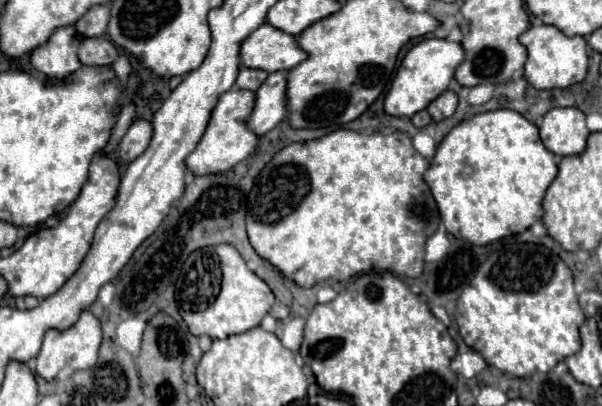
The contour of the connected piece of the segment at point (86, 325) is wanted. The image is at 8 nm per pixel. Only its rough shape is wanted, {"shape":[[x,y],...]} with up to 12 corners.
{"shape":[[84,310],[78,322],[50,330],[36,374],[54,382],[62,368],[86,370],[98,358],[102,330]]}

